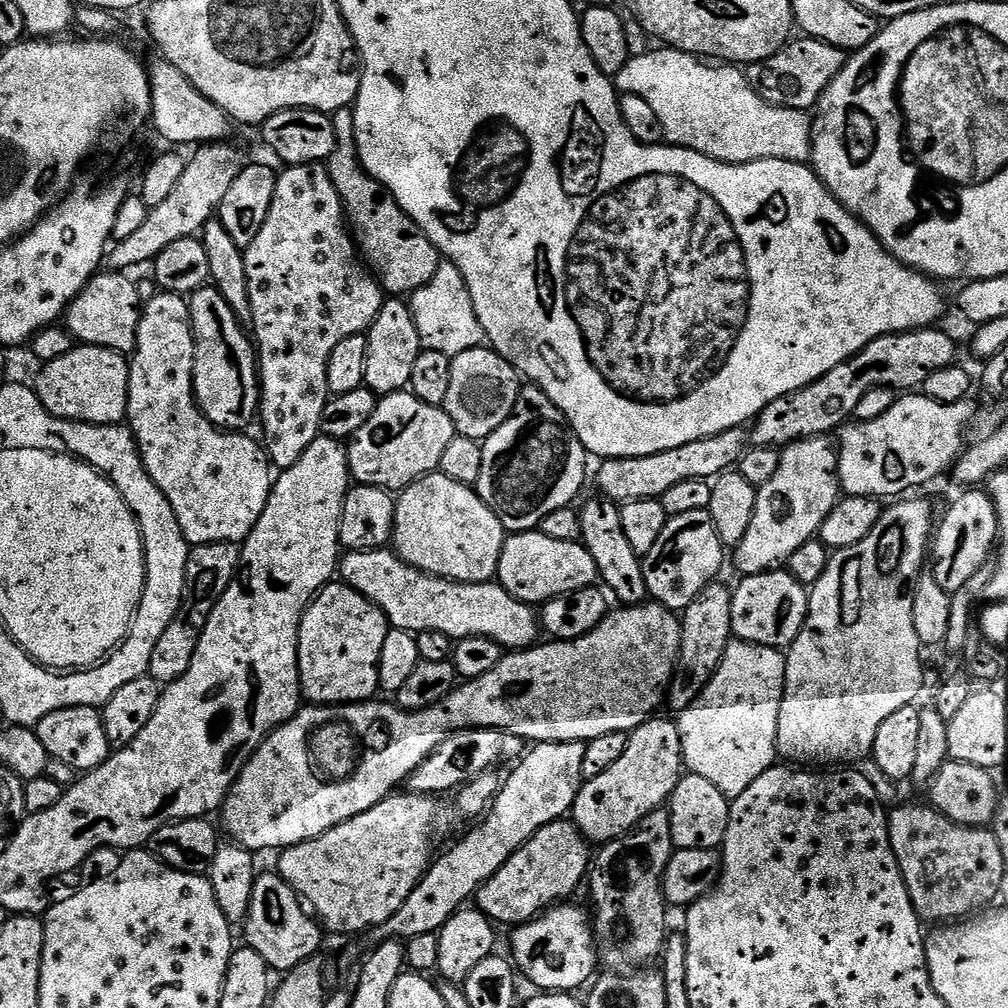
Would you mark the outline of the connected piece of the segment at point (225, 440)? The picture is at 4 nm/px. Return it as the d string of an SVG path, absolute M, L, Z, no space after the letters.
M157 291L157 296L152 301L143 305L138 326L138 338L136 339L136 351L130 356L130 386L128 387L128 415L127 427L132 429L132 436L136 445L140 448L140 454L144 458L144 469L150 474L150 478L162 490L162 494L170 502L174 514L178 518L178 526L182 530L185 540L189 545L198 544L234 544L239 545L247 540L248 535L254 530L258 518L262 518L262 510L266 510L266 502L272 493L274 483L274 468L270 463L267 451L262 447L259 439L251 440L236 430L225 430L216 427L209 422L196 404L196 394L192 391L192 375L194 374L194 338L192 337L192 319L188 313L188 300L175 292Z

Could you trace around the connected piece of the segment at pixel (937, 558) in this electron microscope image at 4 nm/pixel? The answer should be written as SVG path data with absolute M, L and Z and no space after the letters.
M964 490L964 493L949 506L944 512L944 517L939 517L938 527L934 532L934 539L930 544L930 573L937 580L942 590L949 594L962 590L974 574L978 574L980 568L989 563L988 555L993 555L998 544L998 518L996 517L996 507L987 491L984 490Z

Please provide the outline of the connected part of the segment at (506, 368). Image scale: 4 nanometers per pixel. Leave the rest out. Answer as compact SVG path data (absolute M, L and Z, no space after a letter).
M490 346L462 350L462 354L452 357L450 387L446 394L446 402L442 407L446 414L450 414L450 422L454 422L459 435L482 442L490 434L494 434L494 430L498 430L498 426L502 426L502 422L506 422L506 418L510 418L520 397L521 387L522 377L516 367L510 362L506 362L506 358L499 356Z

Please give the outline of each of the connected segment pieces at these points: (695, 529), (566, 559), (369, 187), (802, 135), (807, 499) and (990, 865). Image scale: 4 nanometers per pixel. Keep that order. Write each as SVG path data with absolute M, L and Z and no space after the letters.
M694 510L690 514L670 516L658 542L642 557L642 574L646 578L648 595L663 608L677 614L702 594L707 584L713 583L724 564L726 549L714 530L712 515L708 510Z
M538 530L518 532L505 539L496 574L498 582L509 594L518 598L522 603L533 606L543 606L559 596L593 587L598 580L594 558L590 558L590 550L586 550L583 543L558 542L558 538L546 538L546 534Z
M351 107L339 108L331 113L334 126L334 150L329 154L326 167L330 174L330 182L334 182L334 190L338 190L338 198L344 207L346 223L352 233L352 239L358 249L359 255L366 261L367 267L378 277L380 287L389 297L408 298L413 292L426 286L430 278L434 278L434 270L442 263L440 251L433 246L430 238L415 222L398 206L394 194L382 182L378 182L360 164L360 155L356 149L354 138L354 114Z
M665 47L628 59L614 78L617 93L638 94L658 114L662 122L664 140L677 148L689 148L727 164L745 164L755 160L789 160L795 164L808 164L812 159L812 122L807 111L774 106L761 98L750 86L747 75L736 66L717 66L712 62Z
M811 436L808 440L795 440L781 451L778 474L757 491L750 530L746 530L746 538L734 549L741 577L777 571L787 565L803 543L819 533L842 492L836 474L838 448L830 441L828 436Z
M906 804L893 807L888 812L888 833L894 858L904 875L906 890L910 894L916 915L924 922L956 922L987 909L991 905L988 903L995 901L1000 895L1002 874L1006 870L1004 848L1000 845L999 838L988 832L992 830L987 827L966 828L962 824L955 824L931 806L923 808L920 804Z

